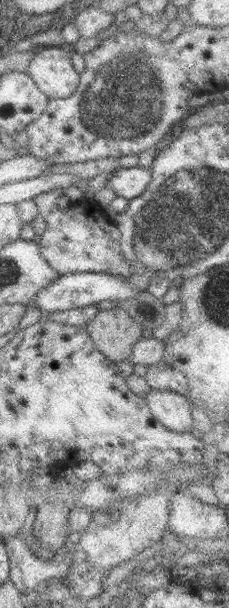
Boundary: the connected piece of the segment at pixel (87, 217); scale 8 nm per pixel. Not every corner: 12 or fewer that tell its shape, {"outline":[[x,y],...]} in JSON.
{"outline":[[34,198],[47,222],[38,245],[65,273],[129,279],[121,232],[94,198],[66,208]]}

